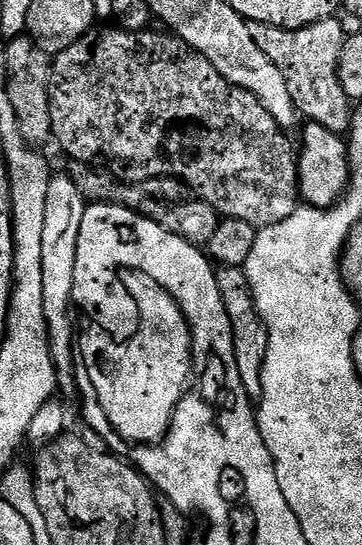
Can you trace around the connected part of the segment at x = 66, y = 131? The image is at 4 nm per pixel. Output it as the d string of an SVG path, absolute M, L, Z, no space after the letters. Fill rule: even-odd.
M107 25L104 31L92 30L90 33L78 39L69 49L58 52L54 56L51 65L51 133L54 142L59 142L59 147L76 163L89 163L102 165L110 171L117 179L124 183L141 185L153 177L162 175L175 175L187 184L190 194L196 200L213 205L217 213L223 219L236 219L237 221L249 221L256 229L277 225L277 221L285 221L285 217L293 217L293 213L301 206L299 193L299 161L297 158L297 147L291 144L291 139L284 128L273 121L269 109L261 105L253 93L249 93L240 87L234 87L202 53L194 51L189 44L180 39L174 33L162 33L158 35L152 29L142 31L124 31L115 25Z

